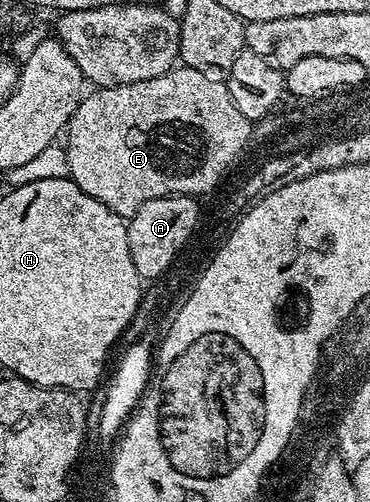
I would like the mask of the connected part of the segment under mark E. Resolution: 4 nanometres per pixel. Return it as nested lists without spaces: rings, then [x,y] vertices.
[[[176,66],[170,72],[161,74],[161,78],[149,78],[145,82],[133,82],[112,88],[95,88],[92,93],[92,96],[90,94],[83,96],[76,112],[66,124],[65,137],[67,136],[67,141],[65,141],[65,147],[71,171],[69,179],[78,188],[85,190],[85,194],[97,198],[97,202],[101,202],[106,208],[113,210],[113,214],[124,218],[131,217],[137,209],[145,206],[145,202],[157,199],[160,192],[172,190],[175,192],[197,192],[200,189],[210,188],[211,184],[215,183],[216,176],[219,176],[220,169],[227,164],[228,160],[231,160],[235,152],[238,152],[239,146],[243,144],[243,139],[249,138],[253,125],[252,121],[245,118],[245,114],[241,114],[241,110],[237,110],[223,80],[214,80],[212,76],[206,76],[201,70],[186,66]]]

